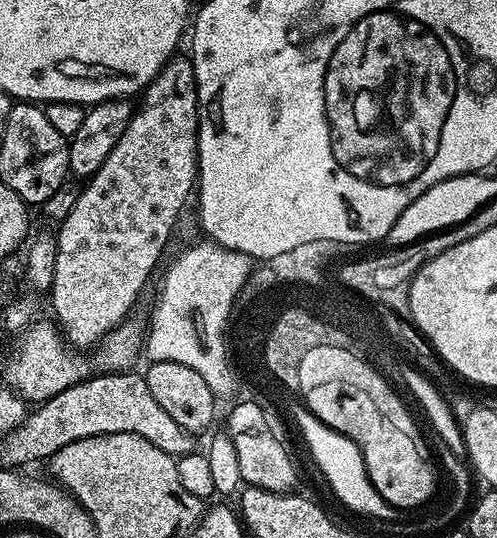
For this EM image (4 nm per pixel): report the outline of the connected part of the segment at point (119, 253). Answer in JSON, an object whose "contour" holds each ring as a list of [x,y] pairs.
{"contour":[[[173,57],[167,62],[166,67],[157,73],[157,77],[148,85],[147,90],[142,92],[137,106],[134,108],[129,125],[125,133],[121,133],[121,141],[113,145],[113,153],[105,157],[101,169],[91,176],[90,180],[82,184],[77,201],[73,209],[58,224],[59,231],[55,235],[55,264],[53,265],[53,279],[49,288],[51,295],[51,311],[54,322],[57,324],[64,340],[72,348],[88,349],[94,348],[109,332],[118,327],[120,323],[128,318],[131,306],[139,299],[139,294],[143,291],[143,286],[151,279],[151,274],[155,271],[155,266],[159,263],[159,258],[163,255],[163,250],[167,247],[167,242],[171,239],[171,234],[175,231],[175,222],[179,219],[179,214],[183,211],[183,206],[187,203],[187,198],[192,198],[197,187],[197,176],[199,174],[199,98],[197,97],[197,85],[195,84],[195,74],[190,58]]]}

